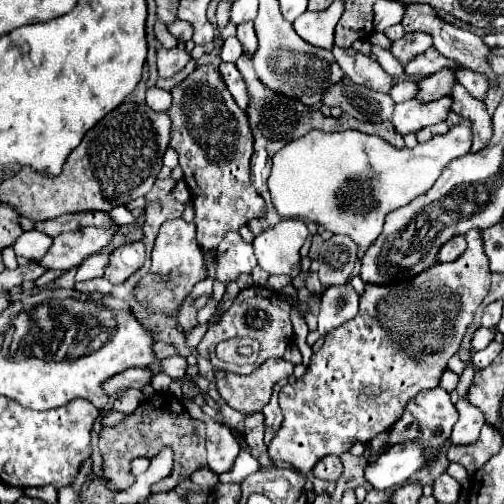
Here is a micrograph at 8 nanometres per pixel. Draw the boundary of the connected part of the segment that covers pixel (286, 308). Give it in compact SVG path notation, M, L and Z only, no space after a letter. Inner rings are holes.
M246 288L242 290L236 300L232 302L232 306L222 314L220 322L216 326L210 326L204 340L198 344L198 354L208 358L214 366L214 370L222 370L222 372L236 372L236 374L250 374L254 368L258 368L262 362L266 362L272 356L282 356L284 350L290 346L292 342L292 322L290 322L290 312L292 306L278 294L272 292L270 288ZM228 338L256 338L260 342L260 356L258 362L252 366L234 366L234 364L224 364L222 360L216 358L216 344Z

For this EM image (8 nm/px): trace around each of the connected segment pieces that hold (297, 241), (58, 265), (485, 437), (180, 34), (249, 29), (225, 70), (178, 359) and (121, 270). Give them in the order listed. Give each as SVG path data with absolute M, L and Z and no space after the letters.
M282 220L254 238L254 254L270 274L298 276L300 272L300 248L308 236L308 228L302 220Z
M94 226L82 228L78 232L58 234L50 250L40 258L40 266L46 270L68 270L72 266L78 266L84 258L112 242L112 234L112 230L108 232Z
M484 424L480 438L472 446L452 446L448 450L448 460L450 462L460 462L468 474L474 474L480 470L490 456L494 456L502 446L502 434L500 430L492 430L492 426Z
M176 20L174 24L170 24L168 26L168 30L178 38L178 40L192 40L192 34L194 34L194 28L192 28L192 24L190 22L186 22L186 20Z
M242 22L238 26L238 40L244 46L246 54L254 54L256 52L256 32L254 32L254 22Z
M222 62L220 68L218 68L218 72L222 74L222 80L224 80L228 92L232 94L232 98L236 100L236 104L238 104L240 108L246 110L246 106L248 106L248 92L246 92L244 80L242 80L240 72L236 70L236 66L234 66L234 64Z
M176 354L176 356L170 356L170 358L160 360L160 372L168 374L172 380L184 378L184 374L186 374L186 358Z
M142 242L124 244L110 252L104 276L112 284L120 284L126 278L130 278L142 264L144 264L144 244Z

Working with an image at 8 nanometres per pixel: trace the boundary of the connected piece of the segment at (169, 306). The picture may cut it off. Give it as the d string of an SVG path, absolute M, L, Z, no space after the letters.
M182 218L168 220L162 224L154 250L152 250L152 268L146 278L140 280L136 296L140 302L146 302L152 312L172 312L184 302L192 286L206 276L206 264L202 258L202 248L196 242L196 224L184 222Z

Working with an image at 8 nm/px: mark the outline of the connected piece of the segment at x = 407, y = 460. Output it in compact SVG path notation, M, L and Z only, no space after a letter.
M402 442L366 466L366 480L376 490L388 490L408 482L408 478L424 466L428 466L424 446L420 446L420 442Z

